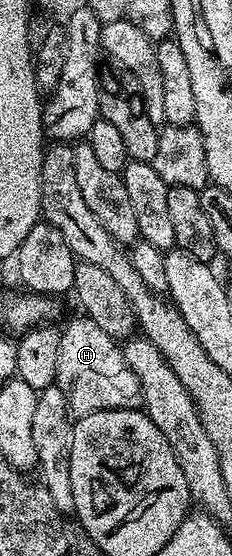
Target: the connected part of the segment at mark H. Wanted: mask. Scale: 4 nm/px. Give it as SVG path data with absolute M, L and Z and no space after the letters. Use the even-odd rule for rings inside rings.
M77 315L74 321L69 321L61 329L61 342L59 343L59 371L55 384L69 404L70 414L84 415L94 413L96 409L141 409L141 384L127 367L127 359L122 346L118 344L114 337L107 335L107 331L102 331L93 320L84 315Z

